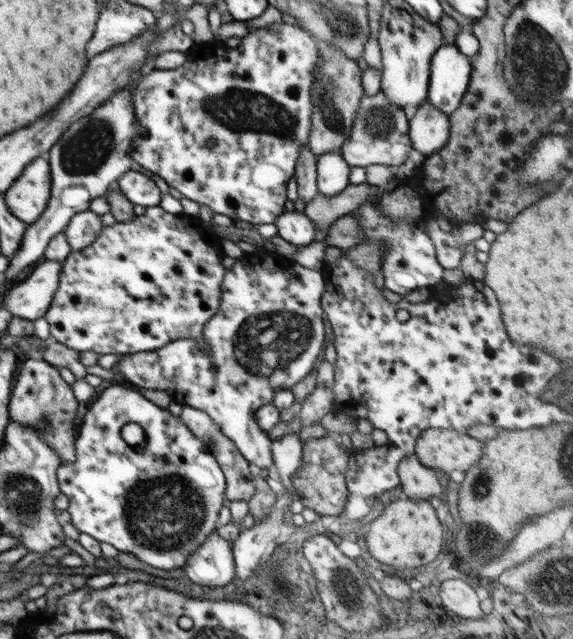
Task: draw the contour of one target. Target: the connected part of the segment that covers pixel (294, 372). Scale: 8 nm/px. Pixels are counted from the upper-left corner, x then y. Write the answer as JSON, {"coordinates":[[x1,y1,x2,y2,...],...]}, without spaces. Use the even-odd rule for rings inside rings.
{"coordinates":[[258,249,254,254,245,254,243,258,237,259,232,268,227,269,221,287,222,296,219,309,203,329,202,340,204,340,206,350,201,350,198,342,194,339,180,338,169,342,162,348,157,348,150,352,137,352,124,355,116,362,114,370,120,370,120,374,124,376,124,380,130,382,132,387,163,390,166,394,171,396,171,400,175,404,179,404,182,407,188,406,197,408,198,410,206,412,206,414,208,414,208,416,210,416,210,418,220,427,220,431,227,438,232,440,232,443,238,448,238,452,244,456,246,462,255,464,260,469,273,470,274,460,272,459,271,440,268,436,268,432,262,431,258,426,255,412,262,405,272,402,275,397,275,392,278,389,290,389,304,379,305,376,308,376,311,371,316,370,314,362,316,362,316,358,320,356,320,350,322,350,322,346,324,346,324,330,326,330,324,320,322,319,325,314,321,305,321,298,326,288,324,274,322,271,302,266,293,261,288,261,285,257,279,256,277,252]]}

